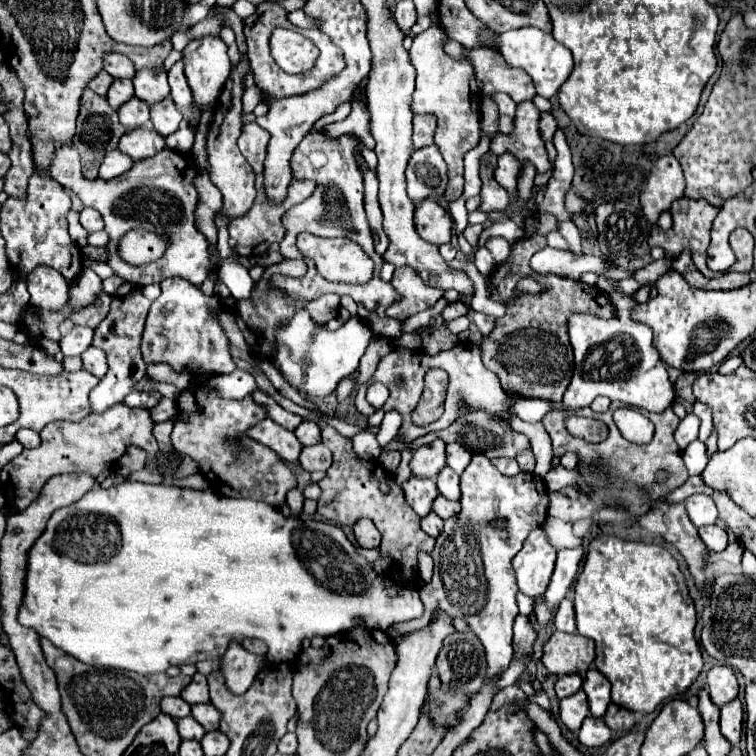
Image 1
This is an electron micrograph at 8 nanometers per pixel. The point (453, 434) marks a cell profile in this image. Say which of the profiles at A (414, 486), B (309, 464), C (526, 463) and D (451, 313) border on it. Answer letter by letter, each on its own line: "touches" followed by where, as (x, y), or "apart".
A: apart
B: apart
C: touches (522, 451)
D: apart

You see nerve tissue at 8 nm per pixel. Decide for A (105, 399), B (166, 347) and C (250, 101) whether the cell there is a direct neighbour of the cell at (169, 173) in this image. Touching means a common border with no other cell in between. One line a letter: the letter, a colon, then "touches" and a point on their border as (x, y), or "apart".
A: touches (133, 283)
B: touches (181, 278)
C: apart

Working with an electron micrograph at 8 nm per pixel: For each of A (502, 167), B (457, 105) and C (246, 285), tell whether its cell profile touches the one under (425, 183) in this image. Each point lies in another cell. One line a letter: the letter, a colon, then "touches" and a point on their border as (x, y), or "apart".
A: apart
B: touches (445, 166)
C: apart

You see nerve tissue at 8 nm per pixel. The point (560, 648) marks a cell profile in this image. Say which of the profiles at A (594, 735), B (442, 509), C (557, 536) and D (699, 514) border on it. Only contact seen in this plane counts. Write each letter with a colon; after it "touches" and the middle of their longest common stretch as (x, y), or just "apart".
A: apart
B: apart
C: apart
D: apart

